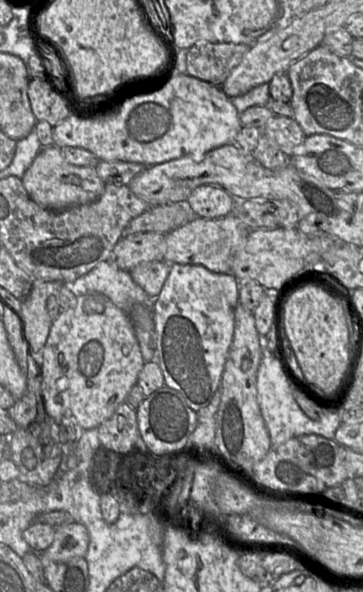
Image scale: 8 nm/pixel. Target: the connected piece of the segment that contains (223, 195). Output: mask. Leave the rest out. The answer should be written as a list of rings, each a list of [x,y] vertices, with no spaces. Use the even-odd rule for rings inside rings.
[[[209,184],[196,187],[186,200],[186,204],[194,216],[206,219],[231,214],[234,203],[234,197],[221,185]]]

